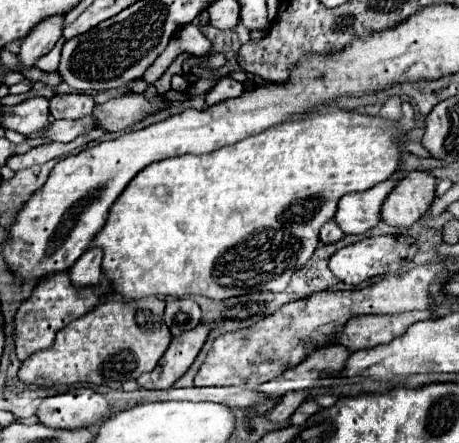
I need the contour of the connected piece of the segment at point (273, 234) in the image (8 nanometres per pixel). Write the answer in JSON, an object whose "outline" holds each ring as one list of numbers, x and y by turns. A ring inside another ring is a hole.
{"outline":[[402,103,404,119,400,121,384,121,380,115,370,117,366,113,348,113,348,111,336,111,336,113,314,113,306,119,280,123,276,127,270,127,264,133,246,137,234,145,226,145,218,151,206,153,206,155,182,155,182,157,170,157,166,161,158,161,142,169,128,185,126,191,120,195,118,201,110,207,106,225,98,231,98,235,92,239,94,247,102,249,102,273,106,279,110,279,116,293,124,297,124,301,130,299,142,299,150,295,164,295,164,297,186,297,186,295,204,295,214,299,228,299,238,295,248,295,250,291,282,291,294,271,298,271,314,253,318,247,318,233,320,227,330,221,336,213,336,205,342,195,346,193,360,193,376,183,390,177,398,165,398,141,404,135,402,131,410,131,414,127,414,109,410,103]]}

